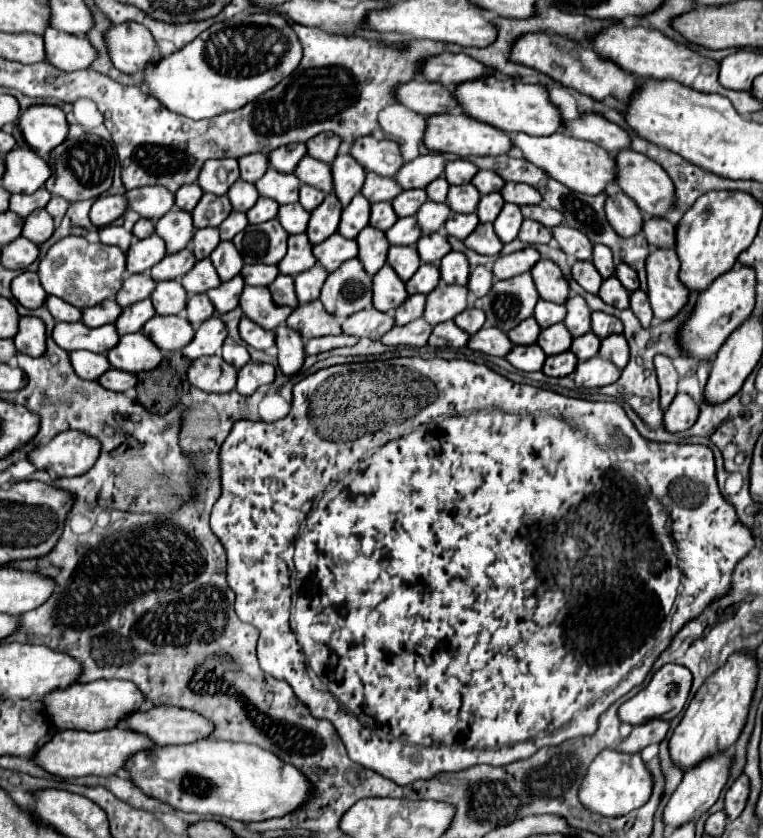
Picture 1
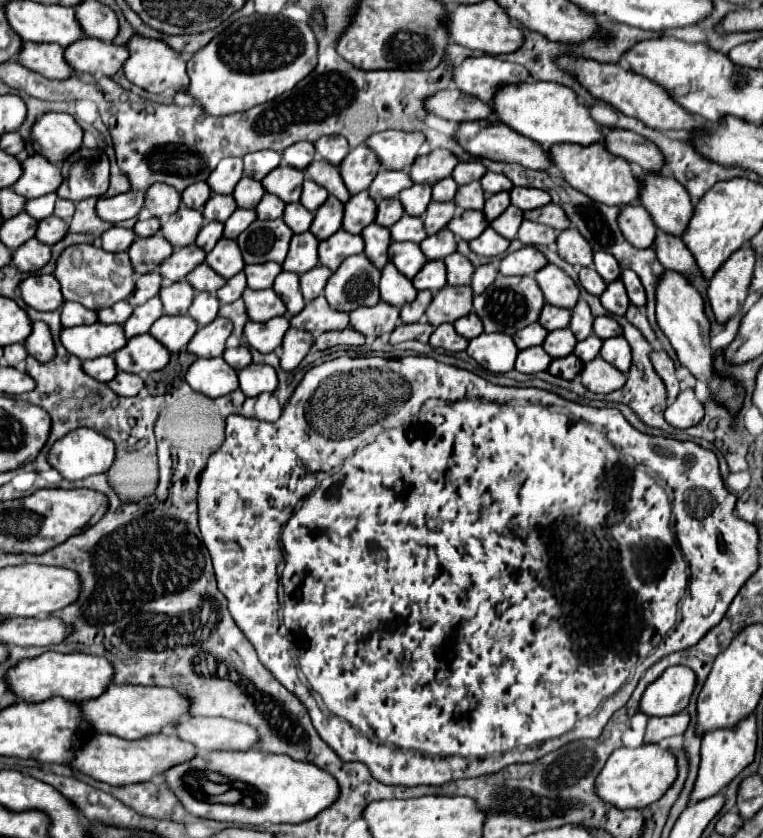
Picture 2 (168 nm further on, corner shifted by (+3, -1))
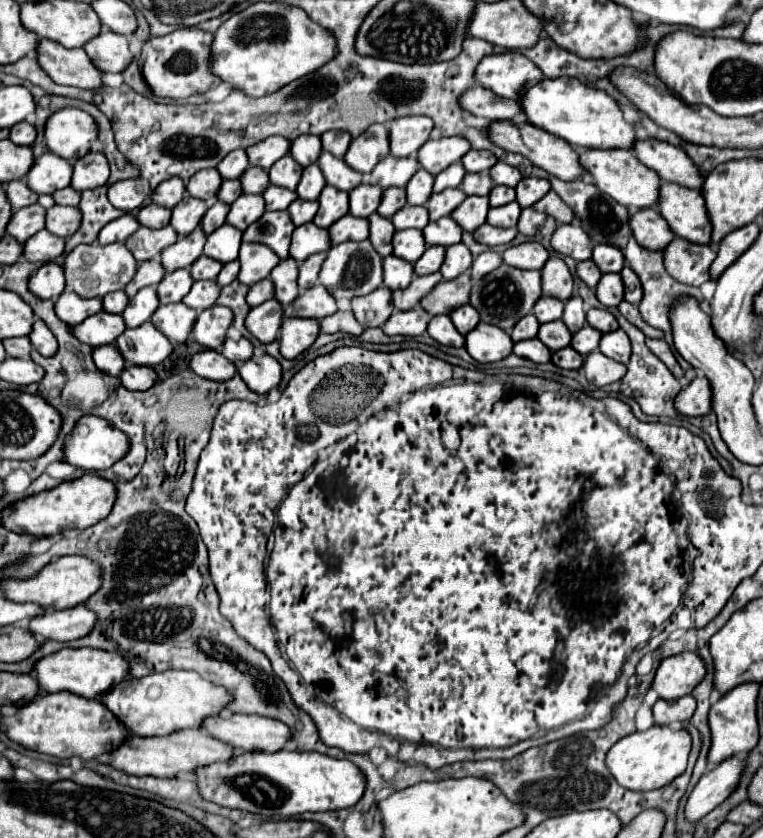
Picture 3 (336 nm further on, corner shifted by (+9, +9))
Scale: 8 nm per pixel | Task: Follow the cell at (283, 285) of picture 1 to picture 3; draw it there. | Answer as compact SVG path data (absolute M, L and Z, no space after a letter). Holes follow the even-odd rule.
M294 259L280 261L274 271L270 273L270 279L276 285L276 299L286 307L298 297L298 265Z

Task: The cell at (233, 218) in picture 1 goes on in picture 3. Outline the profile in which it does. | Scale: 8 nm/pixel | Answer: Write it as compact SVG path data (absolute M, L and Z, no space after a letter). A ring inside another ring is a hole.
M240 195L228 213L228 223L234 225L240 231L246 231L248 223L254 223L262 217L262 213L266 211L266 203L262 199L262 195Z

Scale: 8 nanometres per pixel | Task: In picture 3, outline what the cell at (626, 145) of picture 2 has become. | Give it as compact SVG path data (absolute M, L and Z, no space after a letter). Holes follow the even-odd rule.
M636 141L634 151L638 159L654 169L662 181L676 183L686 189L700 189L704 177L688 153L676 145L664 141Z

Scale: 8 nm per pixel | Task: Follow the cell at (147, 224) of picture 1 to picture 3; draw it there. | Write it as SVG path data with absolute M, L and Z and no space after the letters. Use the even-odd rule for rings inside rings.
M150 203L150 205L146 205L146 207L140 209L138 221L140 221L140 225L146 225L150 229L166 227L170 223L170 209L158 207L156 203Z

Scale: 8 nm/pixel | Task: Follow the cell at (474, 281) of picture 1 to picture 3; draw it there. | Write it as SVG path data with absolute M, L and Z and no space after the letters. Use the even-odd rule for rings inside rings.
M486 251L486 253L478 255L472 263L472 269L470 269L472 279L480 279L482 275L488 275L490 271L498 269L500 265L502 265L502 255L496 251Z

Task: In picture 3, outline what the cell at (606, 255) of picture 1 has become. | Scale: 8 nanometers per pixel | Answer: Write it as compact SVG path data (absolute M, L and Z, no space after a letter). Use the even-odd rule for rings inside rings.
M602 243L602 245L594 245L594 255L592 255L594 263L598 265L598 269L602 273L620 273L624 267L624 255L622 251L618 251L618 247Z

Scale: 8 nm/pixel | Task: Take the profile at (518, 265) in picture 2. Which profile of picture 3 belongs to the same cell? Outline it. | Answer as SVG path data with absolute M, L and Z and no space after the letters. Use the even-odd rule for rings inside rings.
M536 241L510 247L502 253L504 263L518 267L518 269L542 269L544 263L548 261L548 257L550 257L548 251Z

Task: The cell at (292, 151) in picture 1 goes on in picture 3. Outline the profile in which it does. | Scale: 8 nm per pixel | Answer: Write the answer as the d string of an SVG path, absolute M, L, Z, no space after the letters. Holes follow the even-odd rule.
M300 135L298 139L292 141L290 155L302 165L308 167L310 163L318 161L322 147L320 147L320 137L318 135Z

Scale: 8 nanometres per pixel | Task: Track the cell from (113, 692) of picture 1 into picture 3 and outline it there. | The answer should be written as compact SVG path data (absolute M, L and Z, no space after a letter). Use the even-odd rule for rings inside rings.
M164 671L150 673L142 679L124 679L120 685L116 685L102 697L102 703L118 719L122 719L122 723L134 735L162 737L182 729L200 729L206 717L220 715L228 707L228 703L232 703L232 695L224 687L202 679L196 671Z

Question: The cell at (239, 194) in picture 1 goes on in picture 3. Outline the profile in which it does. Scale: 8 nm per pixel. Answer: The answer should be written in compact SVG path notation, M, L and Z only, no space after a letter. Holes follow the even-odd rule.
M248 167L246 173L240 177L240 181L244 193L262 193L270 185L268 171L264 171L262 167Z

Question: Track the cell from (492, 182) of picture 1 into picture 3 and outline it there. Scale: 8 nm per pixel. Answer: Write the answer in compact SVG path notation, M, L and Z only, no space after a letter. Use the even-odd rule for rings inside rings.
M498 161L498 163L490 169L490 177L492 177L494 185L516 187L516 185L518 185L518 181L522 179L522 173L520 173L516 167L512 167L512 165L508 165L508 163Z

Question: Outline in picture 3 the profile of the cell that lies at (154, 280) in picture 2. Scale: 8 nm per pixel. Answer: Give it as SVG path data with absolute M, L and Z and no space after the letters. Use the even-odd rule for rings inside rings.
M156 259L144 261L144 263L138 267L134 279L126 285L124 291L128 293L128 297L132 297L132 295L136 295L142 287L158 285L158 283L164 279L164 275L166 275L166 271L164 271L164 267L162 267L160 261L156 261Z

